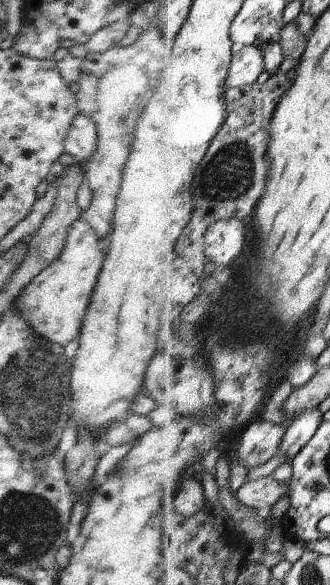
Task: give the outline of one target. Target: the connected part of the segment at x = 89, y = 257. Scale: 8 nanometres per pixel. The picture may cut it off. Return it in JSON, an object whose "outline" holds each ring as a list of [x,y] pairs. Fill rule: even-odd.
{"outline":[[[81,216],[74,220],[56,261],[44,268],[20,292],[20,314],[36,335],[63,347],[77,339],[106,257],[105,252],[106,242],[98,238],[93,227]]]}

